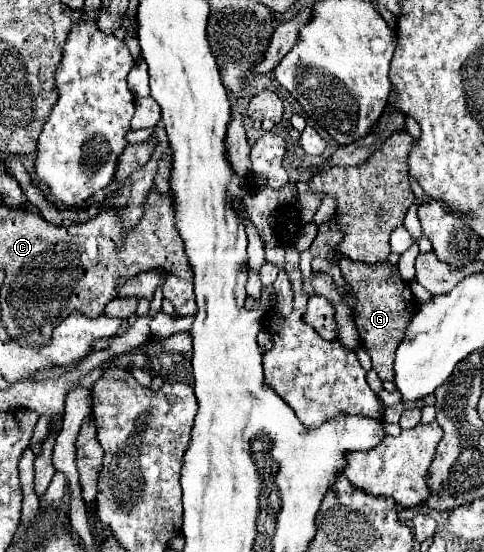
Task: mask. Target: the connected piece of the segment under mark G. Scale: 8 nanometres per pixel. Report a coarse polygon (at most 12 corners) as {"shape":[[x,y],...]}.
{"shape":[[397,266],[339,268],[357,294],[355,322],[381,380],[417,300]]}

